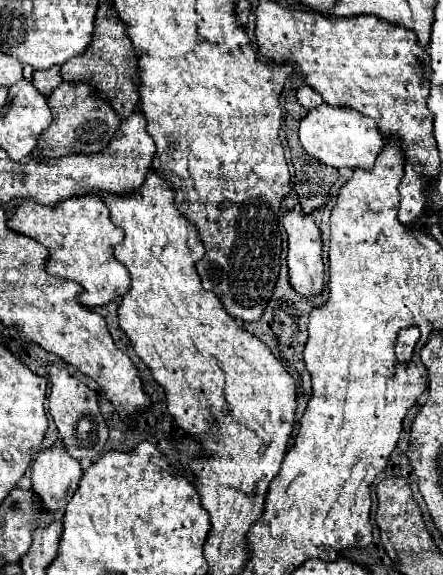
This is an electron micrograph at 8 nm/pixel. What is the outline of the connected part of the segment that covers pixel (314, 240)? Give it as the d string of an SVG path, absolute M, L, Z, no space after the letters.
M290 208L284 212L284 228L288 232L288 268L290 284L296 292L310 296L320 294L324 284L324 264L322 264L322 232L314 220L314 214L304 214L300 208Z

